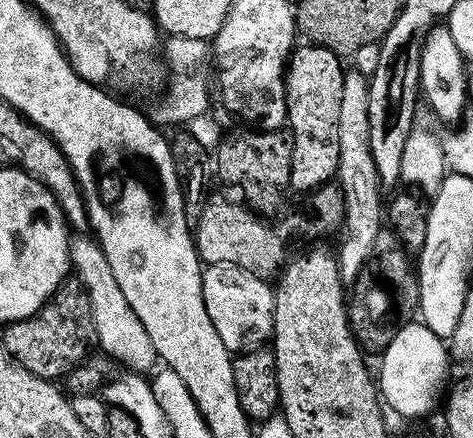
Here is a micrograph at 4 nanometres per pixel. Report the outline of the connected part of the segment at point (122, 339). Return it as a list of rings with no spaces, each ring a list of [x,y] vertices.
[[[94,237],[71,238],[71,265],[77,272],[88,299],[95,324],[95,335],[98,346],[100,345],[111,357],[127,364],[127,368],[134,373],[148,373],[155,362],[158,354],[153,348],[153,342],[145,330],[144,324],[138,319],[137,314],[125,299],[125,294],[114,279],[113,270],[109,266],[108,258]]]

